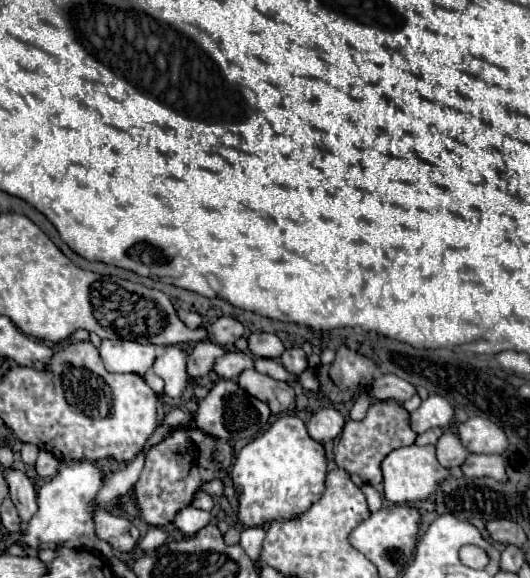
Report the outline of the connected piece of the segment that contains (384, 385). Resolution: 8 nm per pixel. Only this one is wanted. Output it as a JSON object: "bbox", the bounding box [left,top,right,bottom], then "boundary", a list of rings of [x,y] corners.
{"bbox":[368,374,416,402],"boundary":[[[384,374],[382,378],[374,380],[374,384],[368,390],[370,398],[382,400],[382,402],[386,402],[386,400],[404,402],[404,400],[412,398],[414,394],[416,394],[416,388],[410,382],[394,376],[394,374]]]}

